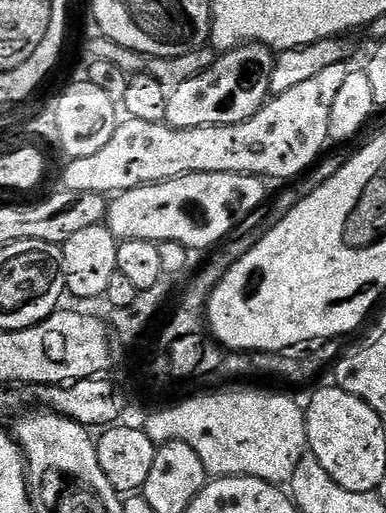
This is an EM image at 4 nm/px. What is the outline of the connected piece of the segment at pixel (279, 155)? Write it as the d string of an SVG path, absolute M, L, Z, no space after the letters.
M348 63L330 66L322 70L316 78L287 90L287 94L273 96L254 114L250 120L238 124L219 124L212 128L173 128L164 122L143 122L125 118L118 123L111 142L96 154L87 158L72 158L65 168L64 191L79 194L120 194L132 188L142 188L144 184L158 184L160 180L174 180L176 176L186 176L189 172L242 172L245 176L259 176L273 180L289 180L300 172L305 172L317 160L317 155L330 143L329 123L331 106L343 87L343 81L351 71Z

